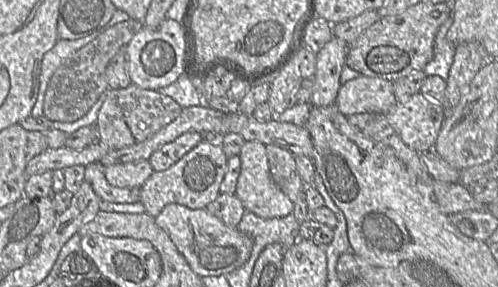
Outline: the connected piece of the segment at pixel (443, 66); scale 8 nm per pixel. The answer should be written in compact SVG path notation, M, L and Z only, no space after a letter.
M453 17L448 18L438 29L434 41L434 54L423 72L427 76L439 76L445 81L454 60L456 47L447 39L447 31L453 22Z

